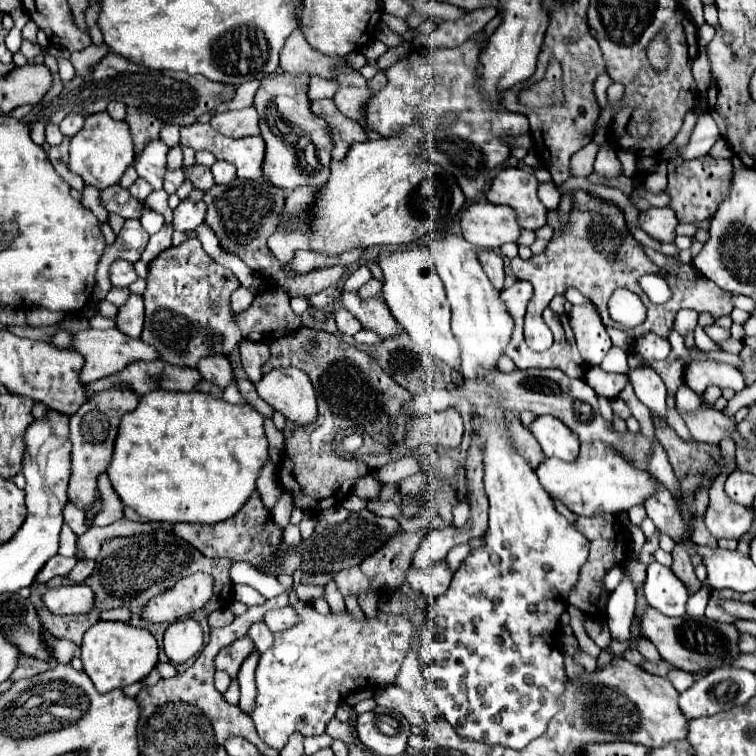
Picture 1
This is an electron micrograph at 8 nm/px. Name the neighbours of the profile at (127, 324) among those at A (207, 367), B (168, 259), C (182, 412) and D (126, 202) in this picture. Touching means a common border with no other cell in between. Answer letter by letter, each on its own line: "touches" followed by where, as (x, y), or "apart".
A: apart
B: touches (143, 315)
C: apart
D: apart

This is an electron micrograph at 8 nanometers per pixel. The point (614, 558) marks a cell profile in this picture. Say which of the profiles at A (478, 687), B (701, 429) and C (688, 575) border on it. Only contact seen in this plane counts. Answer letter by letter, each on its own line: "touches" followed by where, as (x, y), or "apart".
A: touches (586, 539)
B: apart
C: apart

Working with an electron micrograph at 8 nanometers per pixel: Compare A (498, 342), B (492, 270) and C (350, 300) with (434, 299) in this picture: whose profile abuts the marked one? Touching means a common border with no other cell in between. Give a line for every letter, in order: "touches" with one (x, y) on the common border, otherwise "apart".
A: touches (444, 288)
B: apart
C: touches (388, 308)

